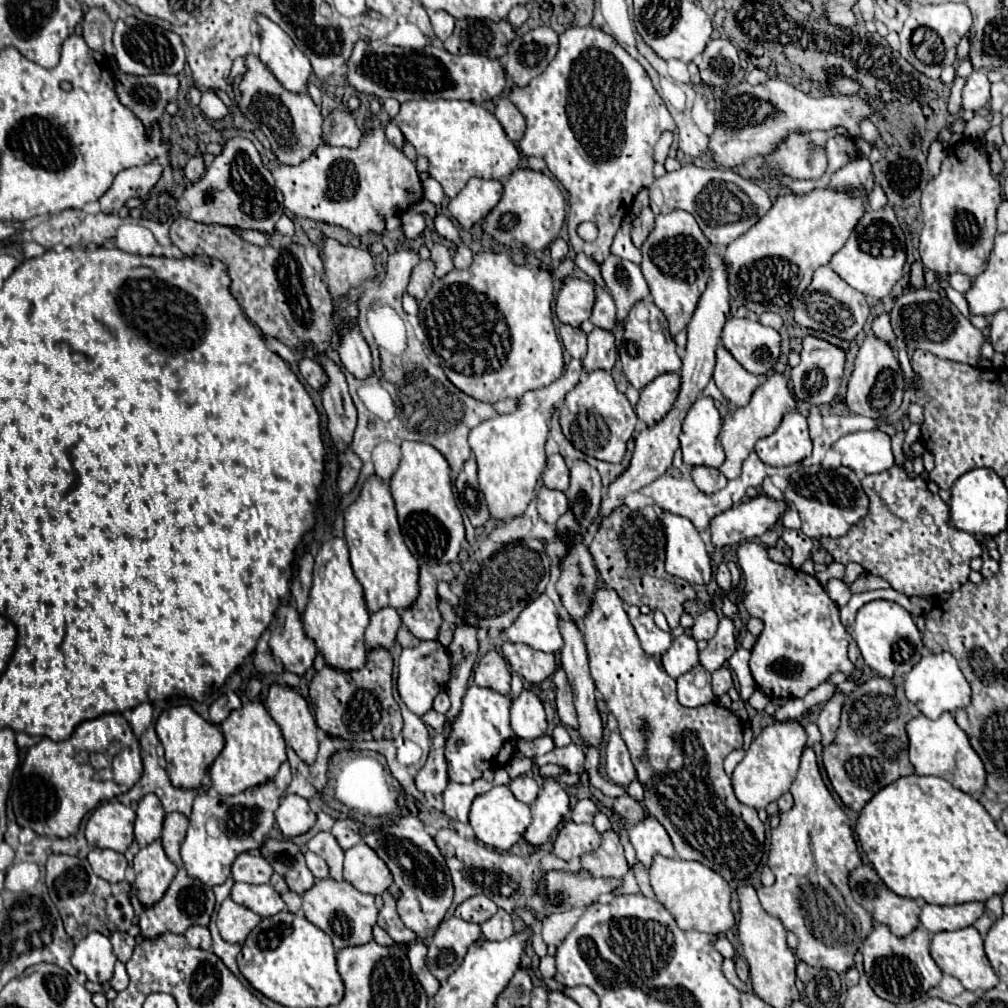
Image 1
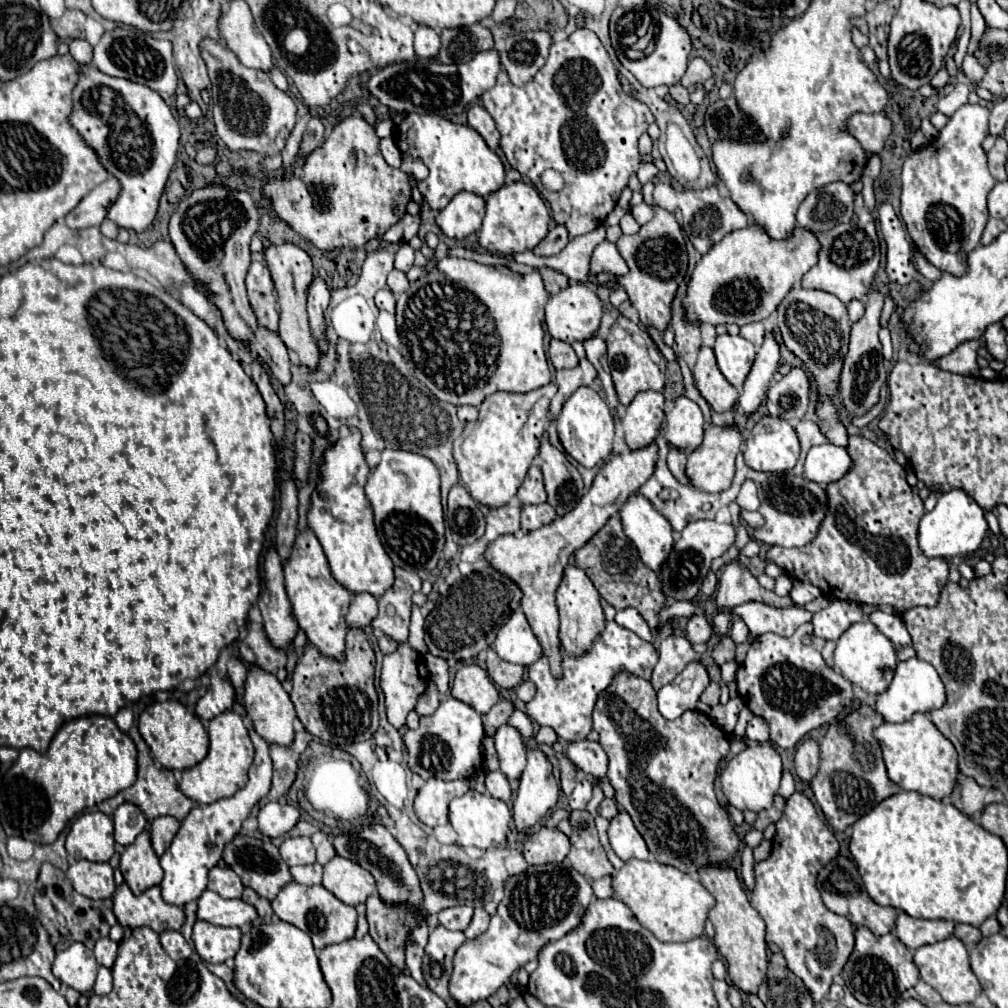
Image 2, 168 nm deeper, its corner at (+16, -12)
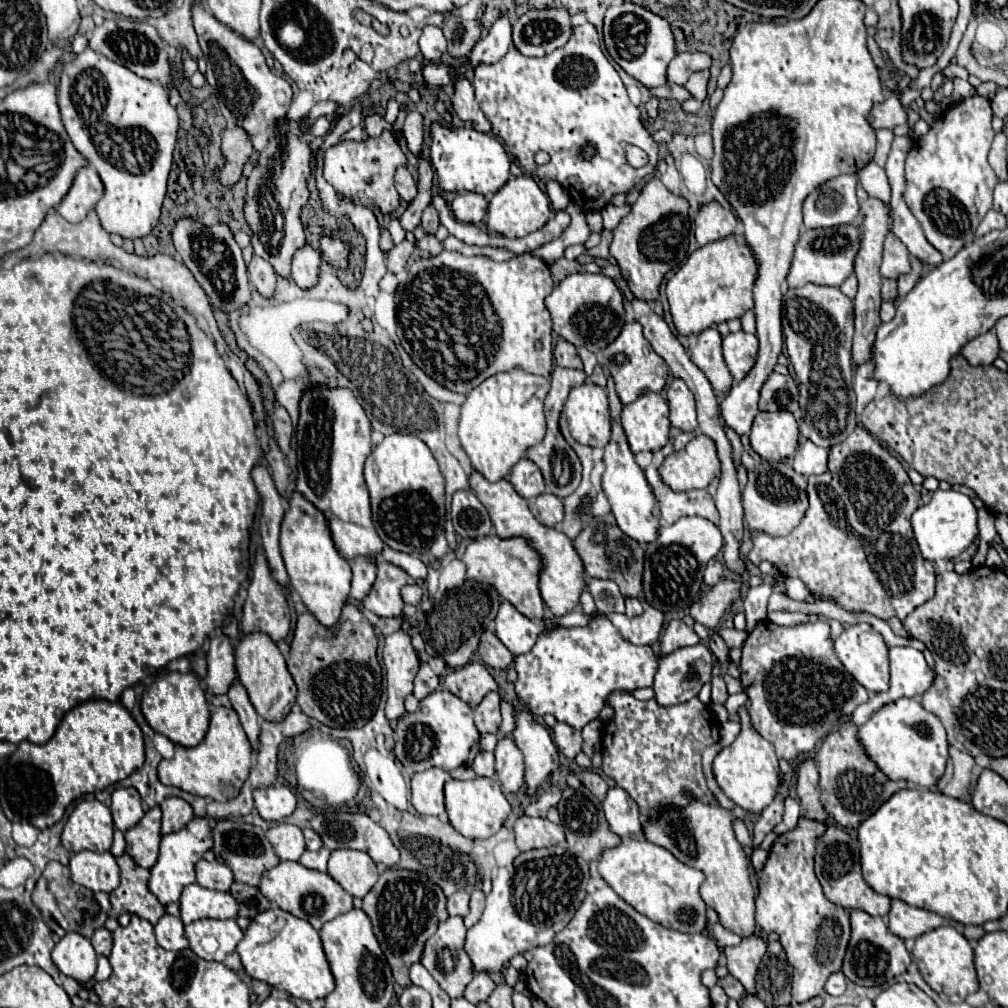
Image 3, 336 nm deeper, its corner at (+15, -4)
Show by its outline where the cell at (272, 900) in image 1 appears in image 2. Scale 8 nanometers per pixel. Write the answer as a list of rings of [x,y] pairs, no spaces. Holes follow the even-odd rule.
[[[204,890],[198,898],[198,920],[206,920],[216,926],[248,926],[256,918],[256,910],[244,900],[226,900],[210,890]]]

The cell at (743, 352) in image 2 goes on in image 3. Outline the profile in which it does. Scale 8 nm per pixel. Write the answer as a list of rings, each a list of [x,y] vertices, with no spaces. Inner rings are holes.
[[[743,330],[723,336],[723,358],[735,382],[739,382],[755,364],[757,336]]]

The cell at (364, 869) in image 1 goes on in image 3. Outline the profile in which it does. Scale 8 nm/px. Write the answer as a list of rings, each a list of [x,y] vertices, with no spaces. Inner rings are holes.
[[[333,850],[327,874],[351,896],[363,898],[377,882],[377,866],[367,852]]]

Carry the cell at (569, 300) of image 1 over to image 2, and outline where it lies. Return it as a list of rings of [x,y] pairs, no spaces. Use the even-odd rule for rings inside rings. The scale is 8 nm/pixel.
[[[572,282],[568,288],[560,290],[558,294],[550,296],[546,304],[546,326],[552,338],[558,338],[562,342],[584,342],[598,334],[602,318],[602,300],[580,282]]]

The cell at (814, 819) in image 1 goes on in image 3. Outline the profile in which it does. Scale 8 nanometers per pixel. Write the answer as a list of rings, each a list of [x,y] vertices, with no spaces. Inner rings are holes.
[[[801,816],[791,832],[781,834],[773,842],[765,866],[755,870],[759,882],[755,918],[765,932],[779,934],[779,942],[793,966],[793,1002],[805,1002],[823,992],[827,978],[841,970],[851,936],[849,914],[825,898],[813,872],[817,838],[823,836],[825,830],[825,822]]]

